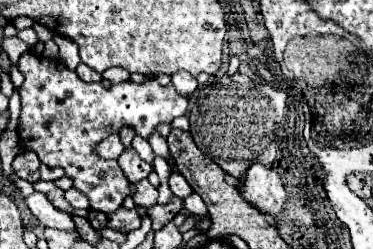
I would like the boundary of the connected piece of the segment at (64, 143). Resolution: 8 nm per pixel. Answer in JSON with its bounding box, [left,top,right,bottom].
[18,52,188,214]

